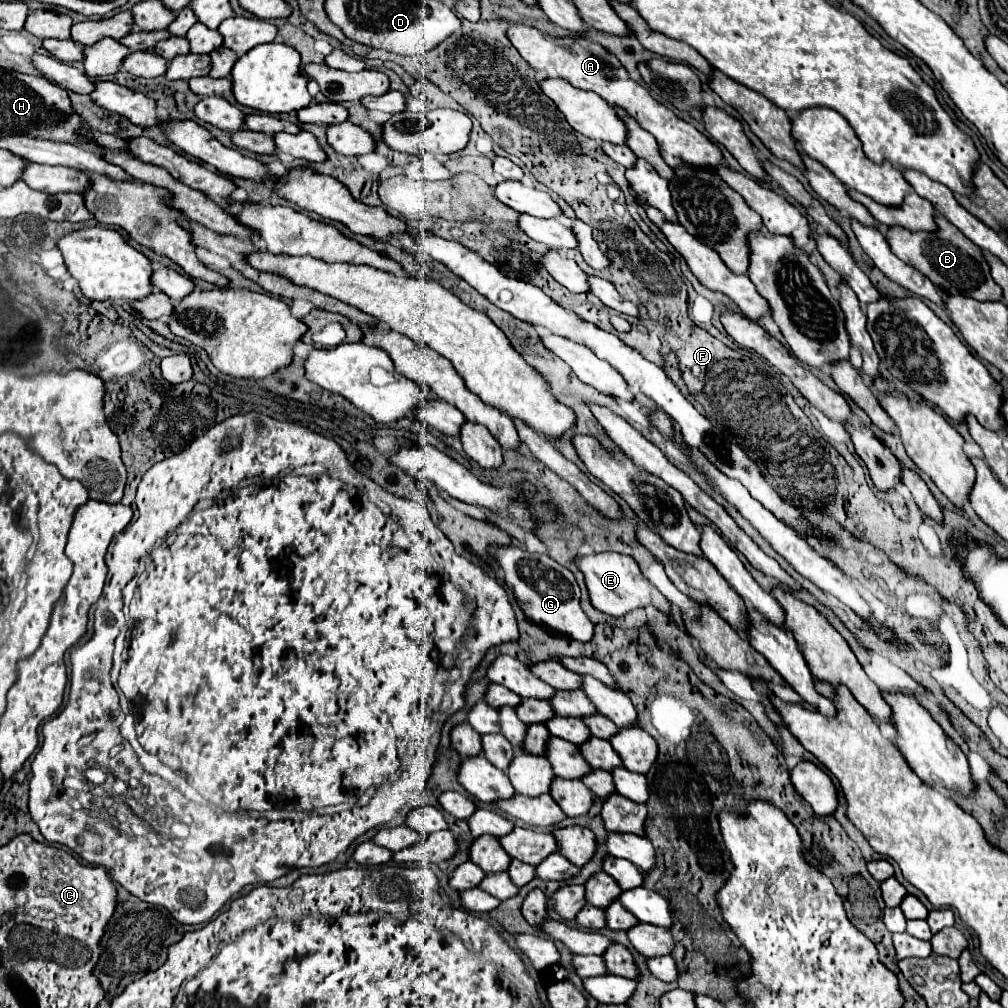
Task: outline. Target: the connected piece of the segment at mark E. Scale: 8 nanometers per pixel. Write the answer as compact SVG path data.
M602 552L602 554L582 556L582 558L576 560L576 564L580 566L580 570L586 576L586 586L588 586L588 592L590 592L590 600L592 600L592 606L596 610L600 610L604 614L610 614L610 616L624 616L626 612L630 612L634 608L644 608L644 606L652 604L662 614L670 616L668 600L644 578L638 564L630 556L616 554L616 552Z

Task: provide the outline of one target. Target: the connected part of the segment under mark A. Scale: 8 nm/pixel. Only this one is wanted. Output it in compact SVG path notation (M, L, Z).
M514 24L506 30L506 36L510 38L512 46L520 52L520 56L534 68L544 70L548 76L560 76L566 78L572 86L596 92L600 98L604 98L608 104L622 106L644 130L648 130L658 146L664 162L668 166L680 166L680 164L692 164L692 166L704 166L704 168L716 168L718 164L724 164L722 152L714 142L710 142L702 132L698 132L692 124L678 118L672 110L656 102L646 88L642 88L638 82L634 82L620 60L608 52L604 46L584 38L584 36L564 36L556 38L552 34L544 34L542 30L526 24Z

